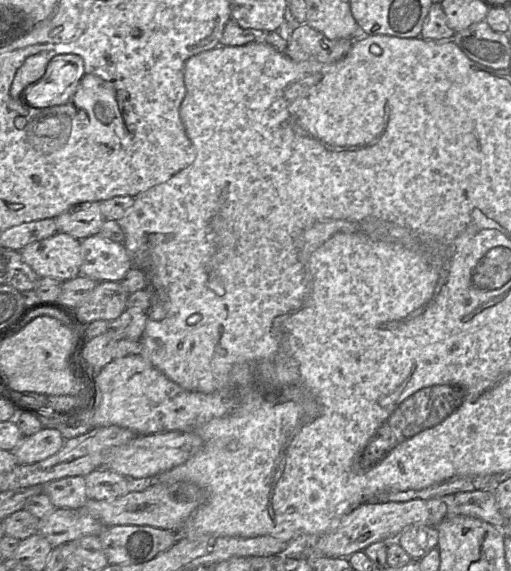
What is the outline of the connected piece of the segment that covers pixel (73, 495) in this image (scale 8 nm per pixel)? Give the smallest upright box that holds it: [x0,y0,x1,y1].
[44,476,88,509]

